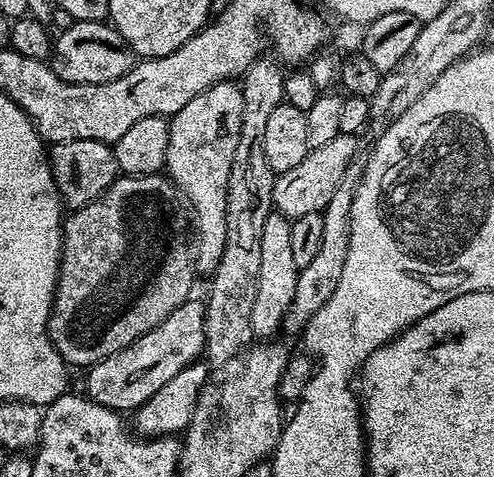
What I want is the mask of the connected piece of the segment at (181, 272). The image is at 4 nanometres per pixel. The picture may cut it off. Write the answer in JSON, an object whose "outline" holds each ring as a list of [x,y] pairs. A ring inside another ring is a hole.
{"outline":[[[156,174],[154,176],[125,176],[120,175],[108,186],[99,196],[98,200],[89,202],[84,208],[76,208],[63,221],[63,252],[59,255],[59,280],[55,284],[55,301],[51,304],[51,317],[47,323],[47,332],[51,336],[51,341],[56,350],[61,354],[63,361],[68,366],[83,364],[90,366],[96,364],[98,360],[109,358],[125,346],[137,342],[149,330],[156,328],[177,306],[181,306],[186,300],[192,299],[191,287],[195,284],[197,277],[197,252],[187,239],[193,236],[193,220],[189,212],[189,204],[182,192],[171,183],[166,175]]]}

